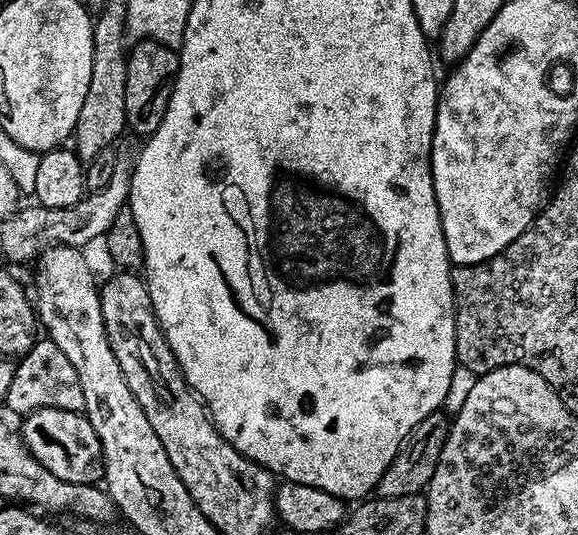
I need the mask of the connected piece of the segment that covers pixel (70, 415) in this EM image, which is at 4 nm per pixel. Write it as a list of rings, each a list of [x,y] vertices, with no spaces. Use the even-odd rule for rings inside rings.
[[[41,408],[26,415],[22,422],[21,437],[28,452],[49,468],[53,476],[86,486],[94,486],[104,477],[101,440],[97,432],[93,432],[93,424],[89,424],[86,414],[77,410]]]

